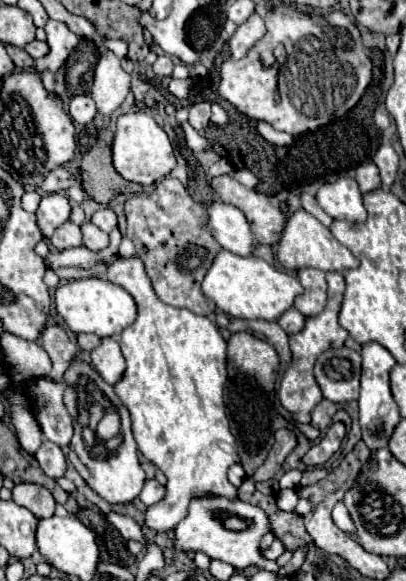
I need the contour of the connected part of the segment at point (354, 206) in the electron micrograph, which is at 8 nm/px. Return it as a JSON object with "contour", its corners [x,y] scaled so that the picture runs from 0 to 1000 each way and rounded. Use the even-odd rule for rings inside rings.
{"contour":[[[845,303],[820,317],[791,320],[781,330],[781,348],[825,379],[855,379],[869,386],[904,379],[894,334],[867,303]]]}

